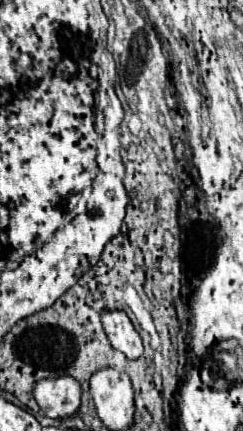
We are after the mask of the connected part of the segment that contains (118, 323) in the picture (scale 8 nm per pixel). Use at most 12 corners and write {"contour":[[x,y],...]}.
{"contour":[[102,312],[114,350],[128,360],[144,352],[140,334],[124,312]]}

